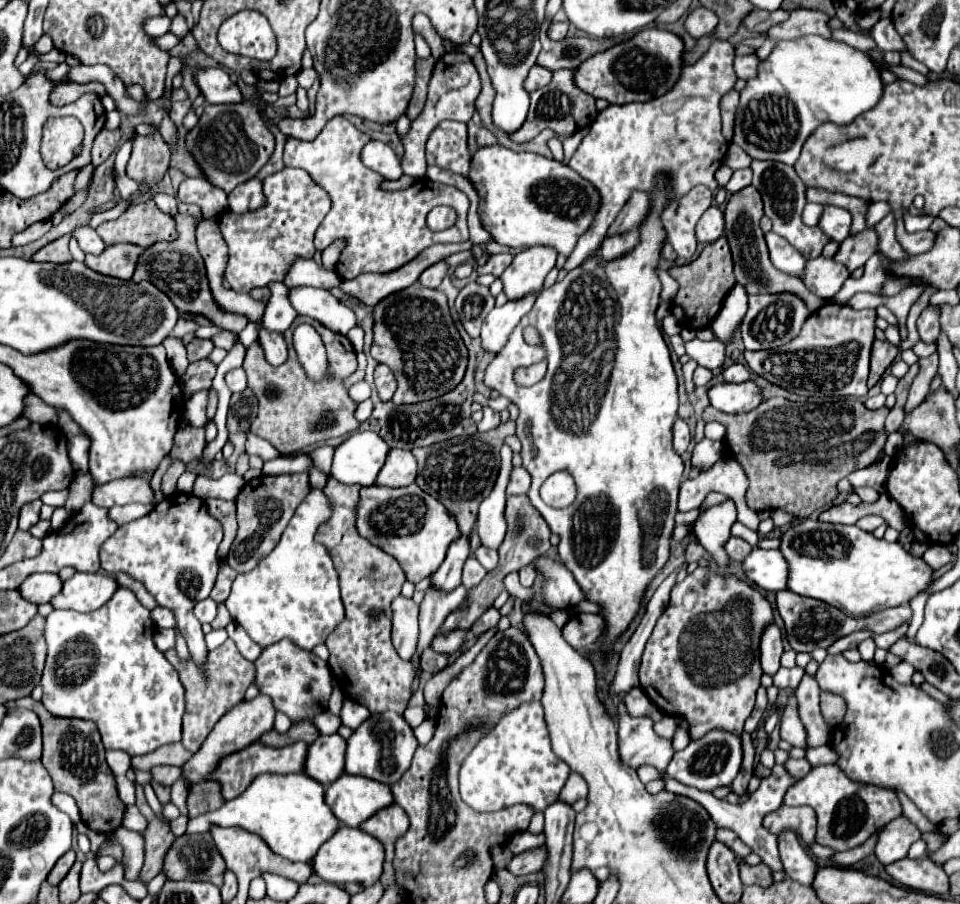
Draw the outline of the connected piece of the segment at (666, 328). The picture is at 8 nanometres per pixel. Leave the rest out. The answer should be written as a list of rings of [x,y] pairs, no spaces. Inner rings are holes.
[[[668,315],[663,319],[661,328],[663,333],[668,337],[679,334],[682,329],[681,325],[679,325],[679,322],[672,315]]]

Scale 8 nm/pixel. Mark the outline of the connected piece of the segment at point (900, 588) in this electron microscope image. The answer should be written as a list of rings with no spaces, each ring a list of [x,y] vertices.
[[[803,519],[801,523],[795,521],[781,537],[781,551],[789,561],[789,591],[821,599],[851,617],[863,617],[875,611],[907,605],[913,597],[925,593],[933,583],[933,569],[921,557],[905,551],[901,543],[877,539],[873,533],[867,533],[857,525],[833,525],[813,519]]]

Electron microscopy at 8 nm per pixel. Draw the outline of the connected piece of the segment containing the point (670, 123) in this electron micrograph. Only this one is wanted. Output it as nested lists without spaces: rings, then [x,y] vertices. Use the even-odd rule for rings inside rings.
[[[717,41],[697,63],[683,69],[677,87],[661,99],[651,99],[649,103],[609,105],[597,115],[589,133],[571,157],[569,167],[599,187],[603,205],[597,213],[597,223],[593,223],[593,231],[587,231],[579,239],[573,255],[569,255],[565,263],[567,271],[579,267],[585,261],[585,255],[597,247],[605,237],[607,227],[615,221],[617,211],[623,209],[633,191],[651,193],[657,187],[657,175],[665,175],[667,179],[665,191],[669,203],[695,185],[705,185],[711,191],[719,187],[713,175],[721,167],[729,149],[729,143],[721,135],[719,103],[723,95],[733,91],[737,81],[733,59],[733,45],[729,41]]]

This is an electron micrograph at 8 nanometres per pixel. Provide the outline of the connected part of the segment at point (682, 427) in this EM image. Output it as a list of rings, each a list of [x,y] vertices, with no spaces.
[[[677,419],[675,425],[673,425],[673,447],[675,447],[675,451],[677,451],[679,455],[685,453],[689,441],[691,441],[691,435],[689,435],[687,423],[685,423],[683,419]]]

